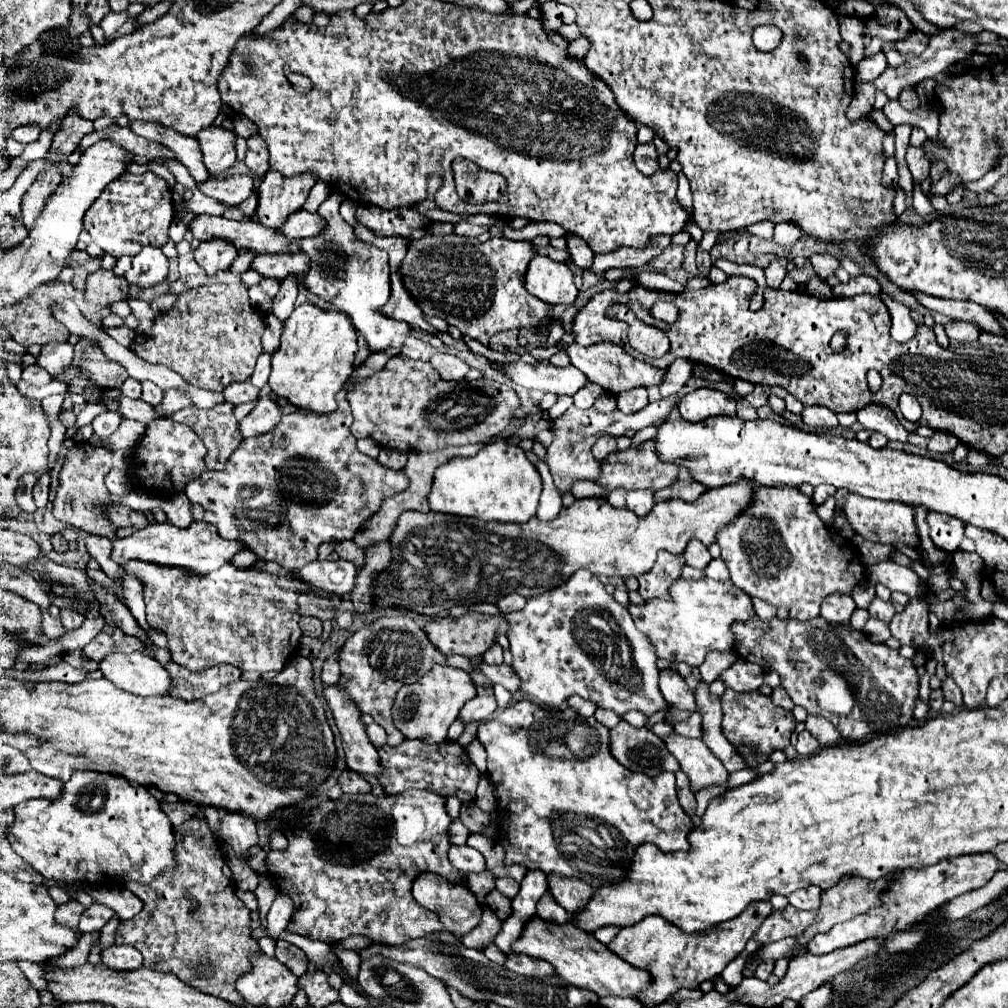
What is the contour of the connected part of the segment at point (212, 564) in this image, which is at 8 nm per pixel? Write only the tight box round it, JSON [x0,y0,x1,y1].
[113,521,245,575]

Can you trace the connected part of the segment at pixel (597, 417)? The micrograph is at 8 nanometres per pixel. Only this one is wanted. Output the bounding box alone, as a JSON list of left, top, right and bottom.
[545,395,679,495]

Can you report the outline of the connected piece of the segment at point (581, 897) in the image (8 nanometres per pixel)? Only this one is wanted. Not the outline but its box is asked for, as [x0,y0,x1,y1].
[549,875,593,915]

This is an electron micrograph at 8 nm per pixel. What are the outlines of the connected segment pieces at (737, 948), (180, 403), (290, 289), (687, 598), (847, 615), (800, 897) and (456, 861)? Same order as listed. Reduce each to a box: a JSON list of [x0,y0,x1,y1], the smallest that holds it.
[[607,901,773,995],[155,391,193,417],[273,277,299,321],[629,577,755,667],[821,593,857,623],[789,885,821,911],[449,845,487,875]]

